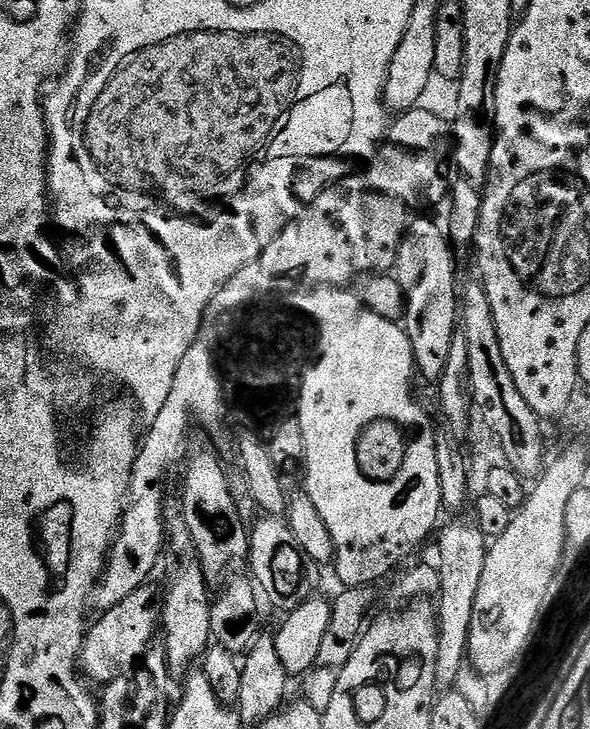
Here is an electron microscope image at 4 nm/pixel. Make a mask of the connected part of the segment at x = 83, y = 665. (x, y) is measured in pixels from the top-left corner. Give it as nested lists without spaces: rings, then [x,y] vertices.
[[[151,583],[144,584],[130,598],[113,608],[105,608],[96,621],[84,633],[84,644],[80,647],[78,668],[93,685],[105,686],[111,680],[131,673],[143,661],[148,649],[153,645],[152,635],[160,628],[158,592]]]

